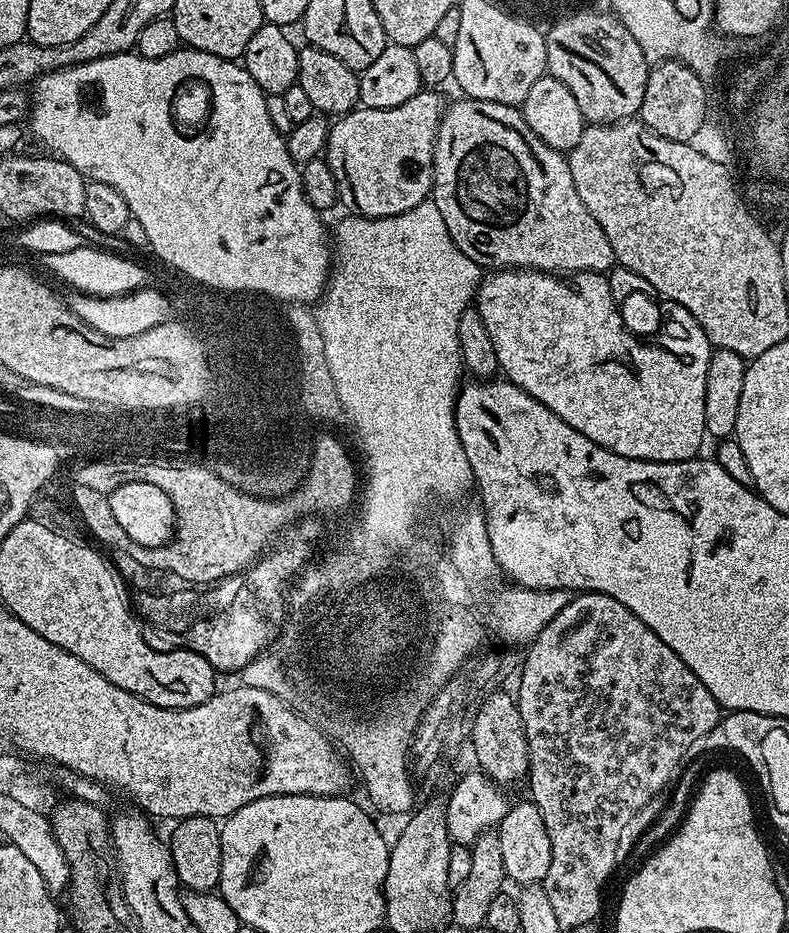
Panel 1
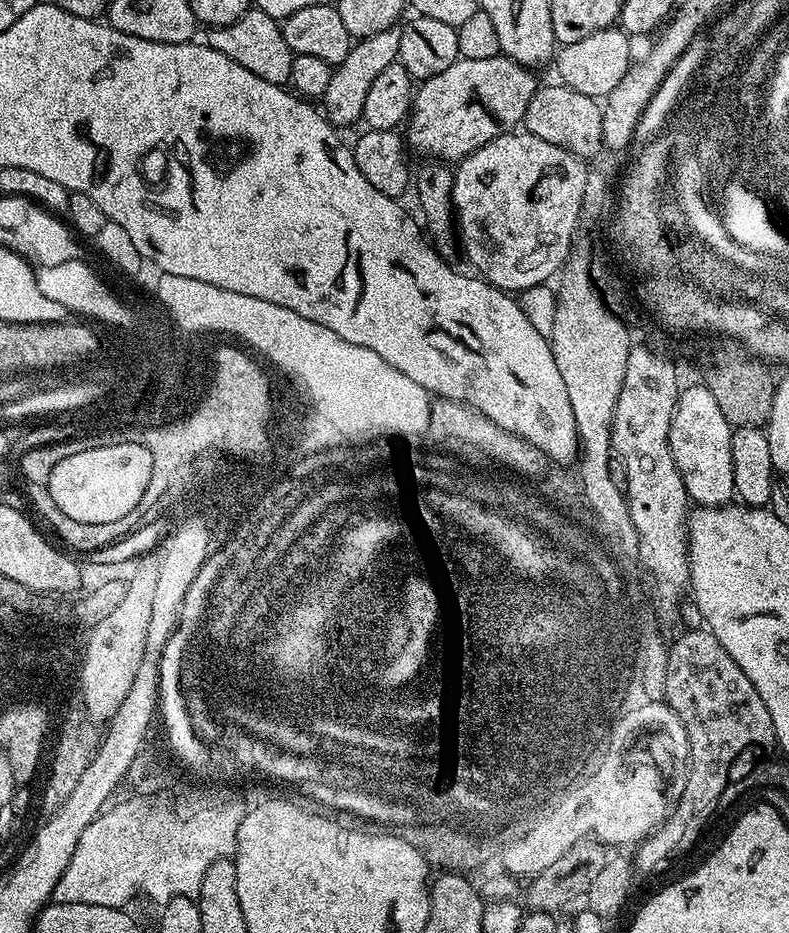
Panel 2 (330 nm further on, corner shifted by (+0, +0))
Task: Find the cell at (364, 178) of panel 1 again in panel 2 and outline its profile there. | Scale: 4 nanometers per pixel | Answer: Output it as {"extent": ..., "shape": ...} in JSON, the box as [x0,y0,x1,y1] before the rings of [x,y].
{"extent":[406,54,538,162],"shape":[[[501,54],[494,58],[474,58],[456,60],[442,74],[434,74],[429,80],[423,81],[413,95],[413,106],[406,122],[406,142],[412,147],[437,161],[459,162],[465,156],[486,146],[494,137],[515,129],[523,121],[526,106],[530,106],[530,98],[534,98],[538,81],[531,67],[509,60]]]}

